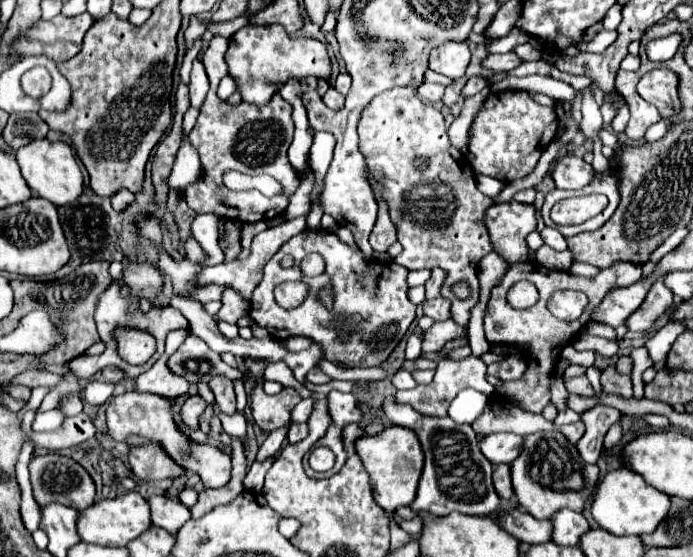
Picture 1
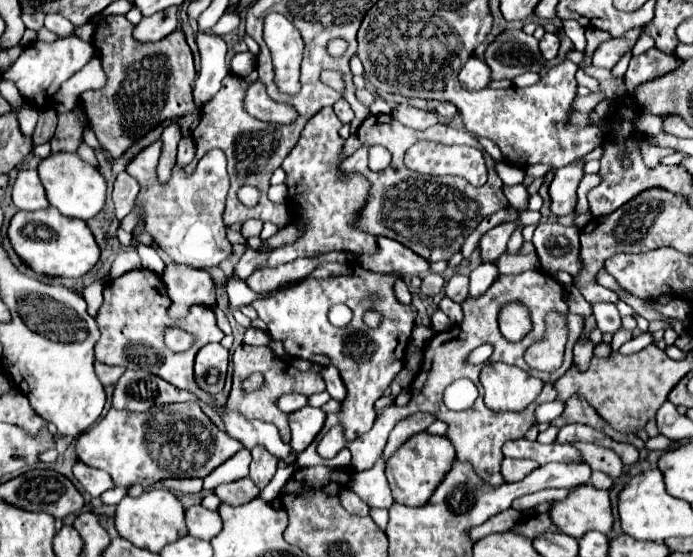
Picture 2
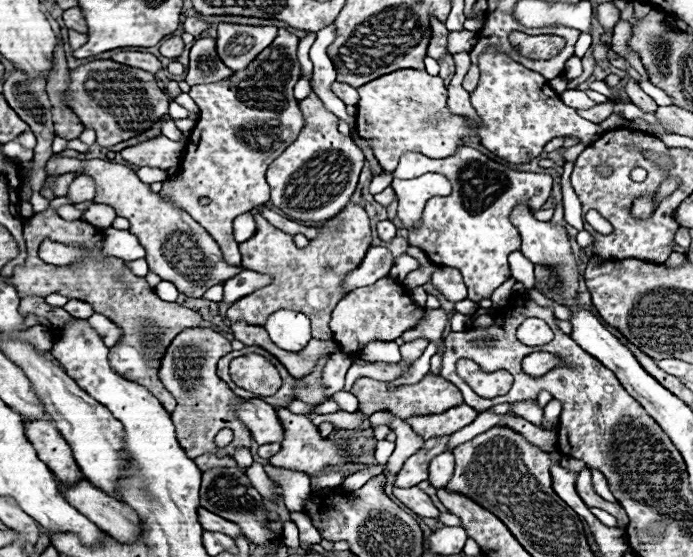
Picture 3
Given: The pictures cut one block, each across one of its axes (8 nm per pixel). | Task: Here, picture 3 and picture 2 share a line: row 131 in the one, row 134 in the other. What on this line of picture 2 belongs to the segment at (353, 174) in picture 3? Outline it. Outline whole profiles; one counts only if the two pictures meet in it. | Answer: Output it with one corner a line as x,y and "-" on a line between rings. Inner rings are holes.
322,108
316,112
310,122
306,124
298,144
292,148
292,152
284,158
282,168
286,170
286,186
288,186
288,206
292,210
292,216
296,220
306,220
308,228
306,234
288,246
276,248
272,256
258,264
258,268
276,268
280,264
292,262
302,256
310,256
314,252
372,252
376,250
376,236
364,234
362,230
356,230
350,226
350,222
360,212
360,206
368,192
368,180
360,176
352,178
340,178
338,174
338,154
344,146
344,140
338,136
338,130
342,128
342,122
334,114
332,108

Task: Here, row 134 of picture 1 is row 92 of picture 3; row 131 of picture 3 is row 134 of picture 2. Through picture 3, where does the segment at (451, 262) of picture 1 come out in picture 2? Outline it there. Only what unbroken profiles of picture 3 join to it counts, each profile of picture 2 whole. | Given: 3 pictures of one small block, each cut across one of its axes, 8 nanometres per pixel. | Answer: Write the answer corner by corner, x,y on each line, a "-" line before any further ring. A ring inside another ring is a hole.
378,114
378,116
368,116
360,124
356,136
360,138
362,146
340,164
340,174
342,176
360,174
370,182
368,198
366,198
358,218
354,220
354,226
358,230
364,230
374,236
394,238
396,242
408,246
412,252
416,252
424,260
440,262
440,260
448,260
452,254
456,254
460,250
462,242
470,236
470,232
480,224
482,218
508,206
508,200
502,194
502,180
498,178
498,174
494,170
492,158
486,160
488,182
480,188
464,182
464,178
426,176
426,174
416,174
406,168
404,154
408,148
421,140
433,138
443,145
468,144
468,146
482,150
478,140
464,130
456,130
446,124
436,124
432,128
420,132
420,130
402,126
390,114
-
372,144
380,144
392,152
390,166
380,172
370,172
370,168
368,168
368,148

